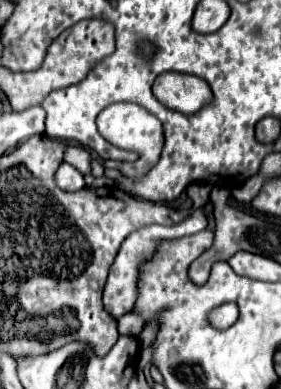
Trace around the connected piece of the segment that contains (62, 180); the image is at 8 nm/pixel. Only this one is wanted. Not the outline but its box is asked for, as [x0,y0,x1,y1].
[54,163,86,191]

